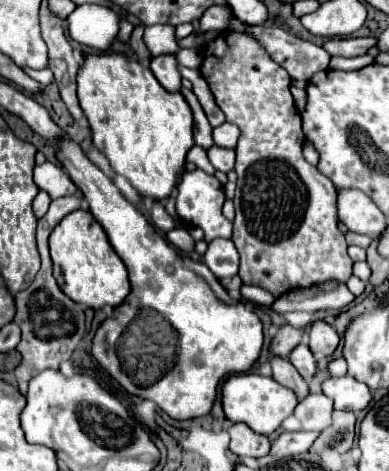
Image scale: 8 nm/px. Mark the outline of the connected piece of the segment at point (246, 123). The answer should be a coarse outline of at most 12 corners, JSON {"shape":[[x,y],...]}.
{"shape":[[223,31],[199,71],[235,147],[241,281],[275,297],[353,261],[303,157],[289,73]]}

